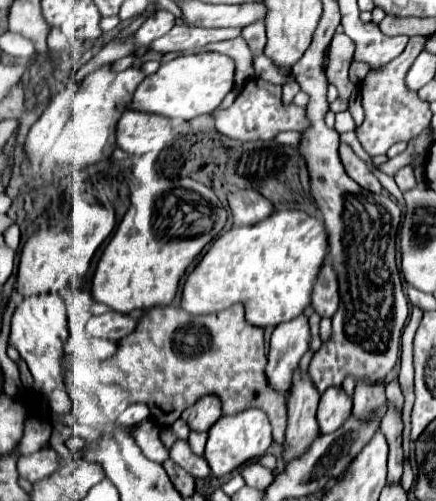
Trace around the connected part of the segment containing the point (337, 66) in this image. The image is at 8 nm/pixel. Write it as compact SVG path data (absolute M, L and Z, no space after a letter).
M336 33L330 43L330 51L328 51L326 75L328 75L328 83L332 83L338 89L340 99L348 99L354 89L354 85L350 83L349 79L352 55L354 55L352 39L348 39L344 33L342 35Z

